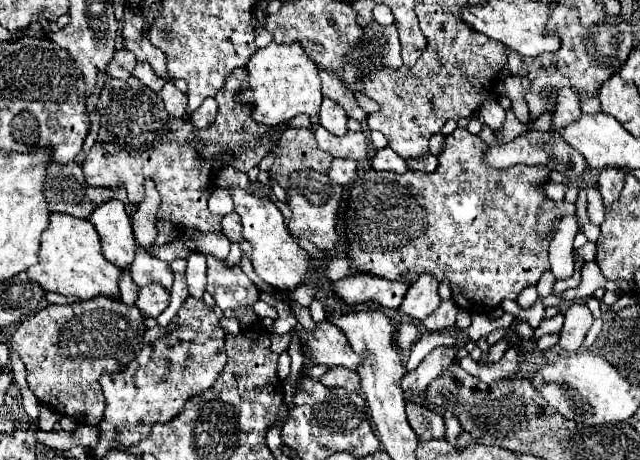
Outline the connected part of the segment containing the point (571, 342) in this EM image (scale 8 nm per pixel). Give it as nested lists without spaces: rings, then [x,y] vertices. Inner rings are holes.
[[[573,304],[569,306],[569,310],[565,312],[565,324],[561,328],[561,338],[559,338],[559,346],[565,352],[575,352],[581,348],[587,330],[593,324],[593,314],[585,304]]]

